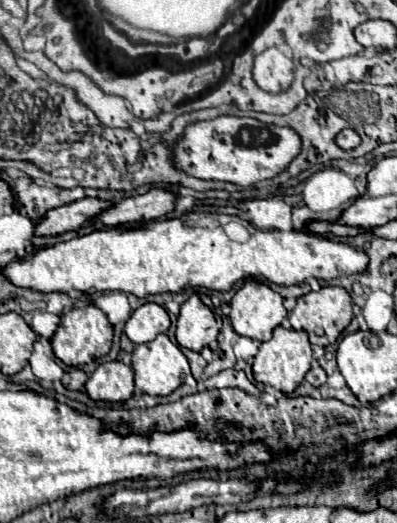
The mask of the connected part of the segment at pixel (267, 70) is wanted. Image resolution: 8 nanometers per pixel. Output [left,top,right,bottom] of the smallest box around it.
[253,48,293,94]

